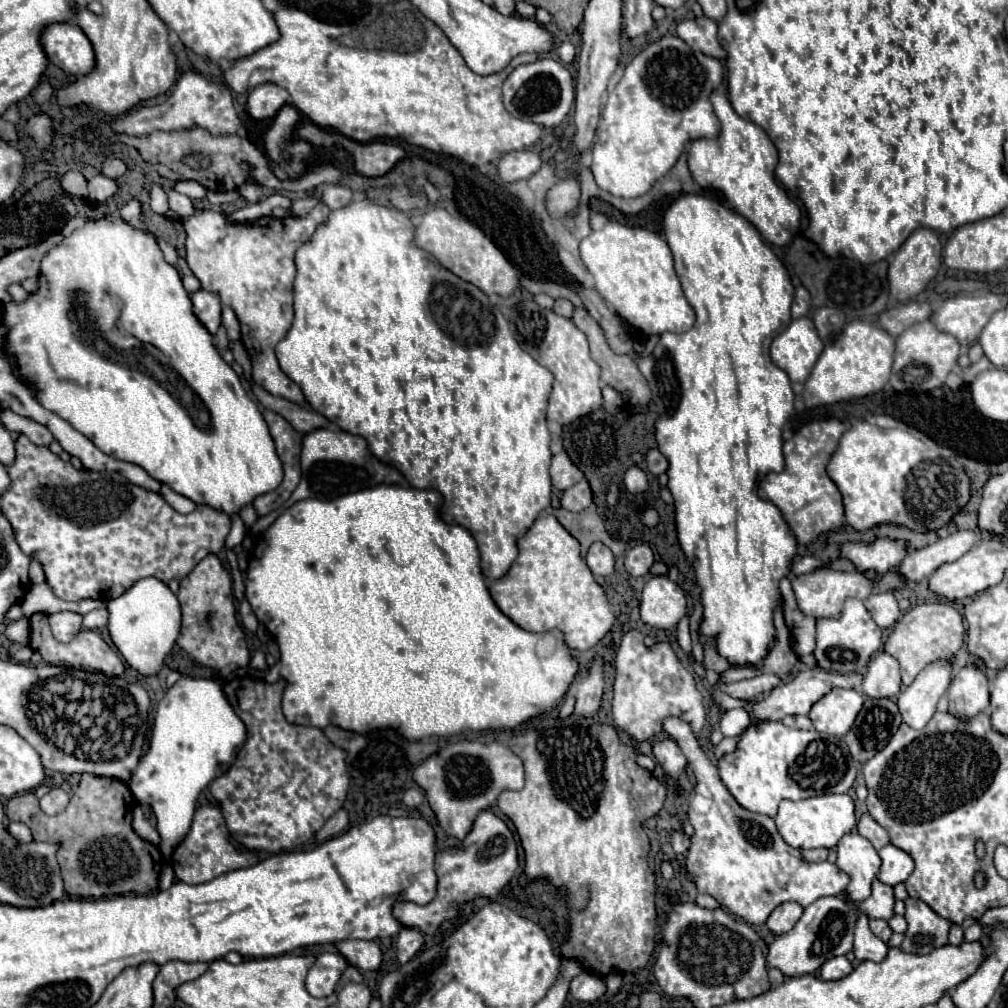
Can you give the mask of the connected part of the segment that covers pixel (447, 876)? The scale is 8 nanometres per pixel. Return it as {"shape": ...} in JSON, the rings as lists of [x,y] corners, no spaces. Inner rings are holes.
{"shape":[[[485,809],[477,815],[471,833],[463,841],[463,847],[437,853],[437,859],[435,859],[435,869],[439,877],[437,897],[423,907],[415,903],[407,903],[407,901],[397,903],[393,909],[393,915],[397,917],[401,925],[419,929],[425,935],[433,935],[445,919],[457,915],[457,905],[465,901],[473,901],[475,897],[497,895],[515,875],[517,867],[519,867],[517,845],[515,845],[511,829],[495,813]]]}

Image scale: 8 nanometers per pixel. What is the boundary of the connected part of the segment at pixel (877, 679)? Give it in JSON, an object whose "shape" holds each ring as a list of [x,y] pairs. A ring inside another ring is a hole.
{"shape":[[[881,651],[877,653],[867,669],[867,675],[863,677],[863,693],[875,699],[897,695],[901,687],[901,675],[899,675],[899,663],[889,653]]]}

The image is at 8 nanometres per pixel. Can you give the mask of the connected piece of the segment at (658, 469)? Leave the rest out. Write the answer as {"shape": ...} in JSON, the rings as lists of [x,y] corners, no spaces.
{"shape":[[[651,449],[651,451],[647,453],[647,467],[649,467],[649,471],[651,471],[653,475],[661,475],[661,473],[667,471],[669,461],[667,461],[665,455],[661,455],[659,449]]]}

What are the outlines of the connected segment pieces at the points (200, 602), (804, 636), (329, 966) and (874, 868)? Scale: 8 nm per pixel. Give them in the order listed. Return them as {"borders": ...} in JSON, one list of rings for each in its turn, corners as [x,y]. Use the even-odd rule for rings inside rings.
{"borders":[[[[207,555],[207,559],[201,559],[195,569],[181,579],[177,597],[183,611],[183,623],[181,633],[177,637],[177,645],[189,657],[193,657],[199,665],[217,669],[221,677],[227,677],[235,669],[249,665],[249,645],[245,641],[243,629],[237,623],[231,575],[223,569],[217,555]]],[[[787,579],[781,581],[781,597],[783,597],[783,613],[785,613],[785,623],[787,627],[791,627],[791,631],[795,633],[795,653],[799,657],[813,653],[815,649],[815,619],[805,617],[795,603],[791,585],[787,583]]],[[[321,953],[315,963],[311,965],[305,987],[313,997],[327,997],[333,993],[335,985],[339,983],[339,977],[343,969],[347,967],[347,961],[339,953]]],[[[853,831],[837,843],[837,867],[851,877],[847,893],[855,901],[871,895],[871,881],[881,867],[881,859],[873,845]]]]}

